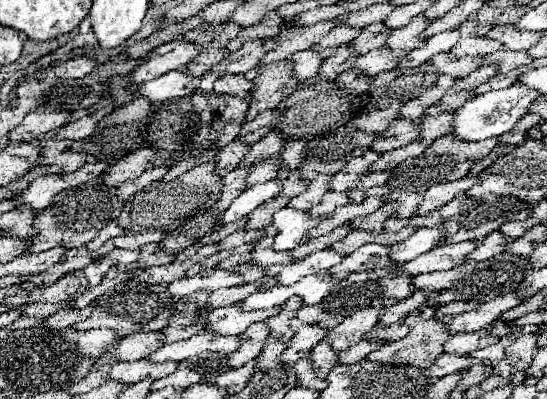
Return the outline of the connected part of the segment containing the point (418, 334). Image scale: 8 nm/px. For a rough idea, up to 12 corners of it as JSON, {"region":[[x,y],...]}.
{"region":[[452,316],[406,318],[406,338],[366,360],[428,368],[452,336]]}

